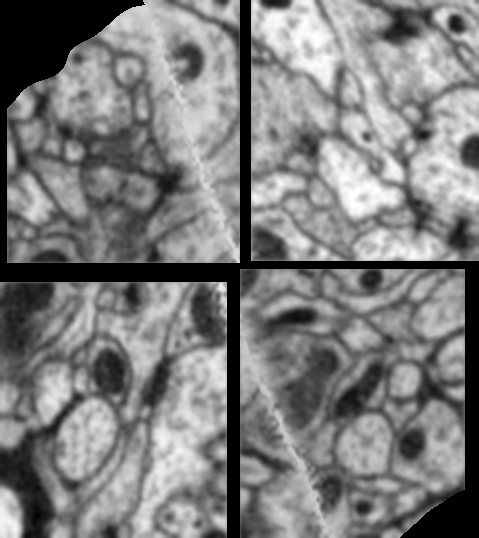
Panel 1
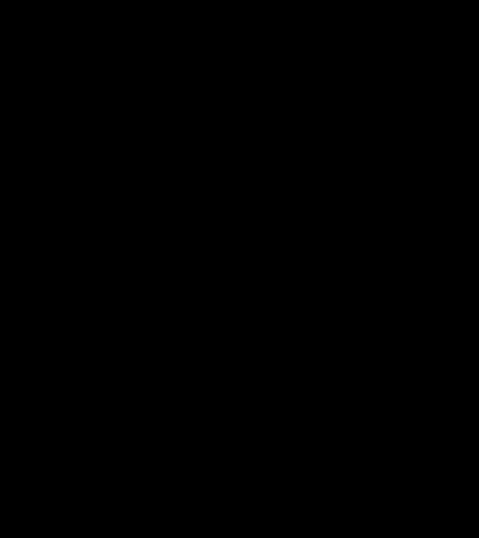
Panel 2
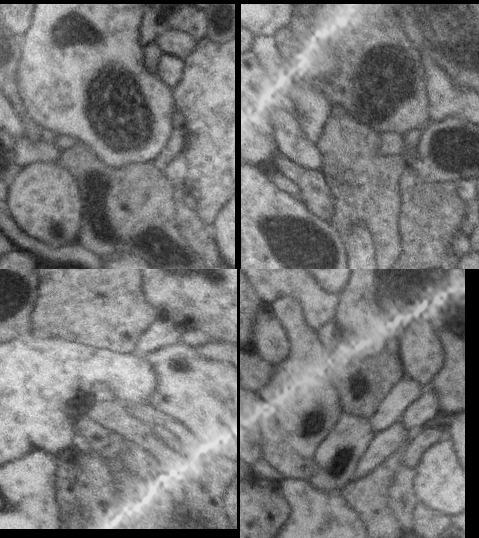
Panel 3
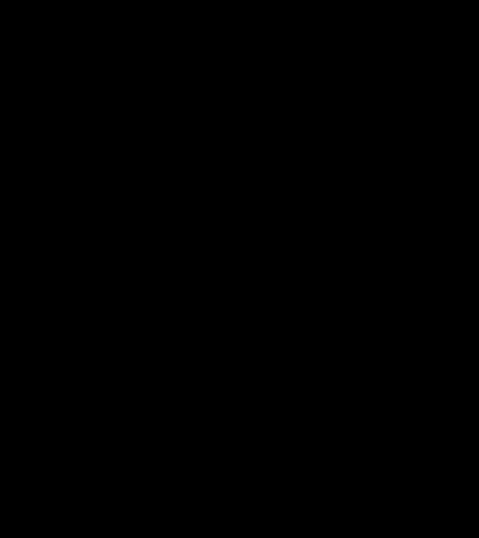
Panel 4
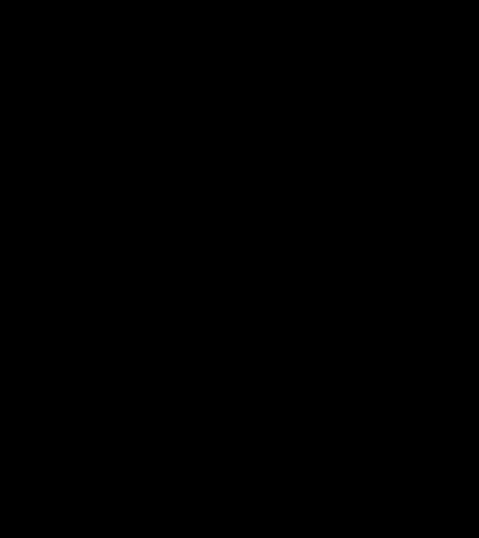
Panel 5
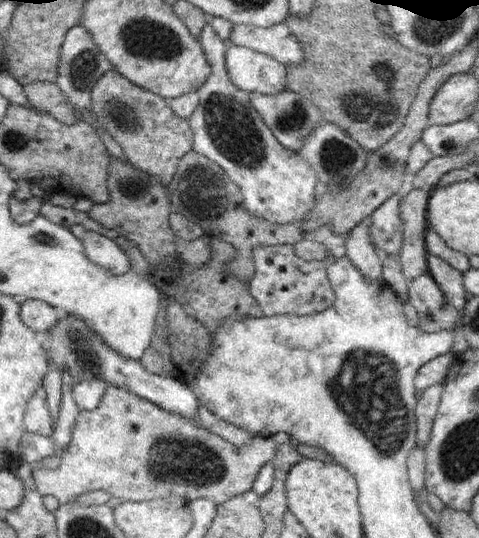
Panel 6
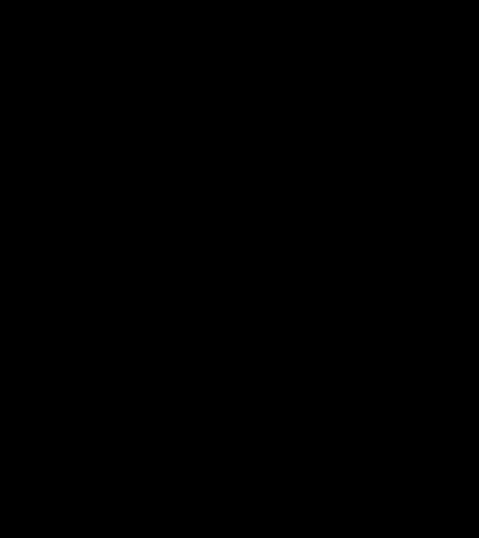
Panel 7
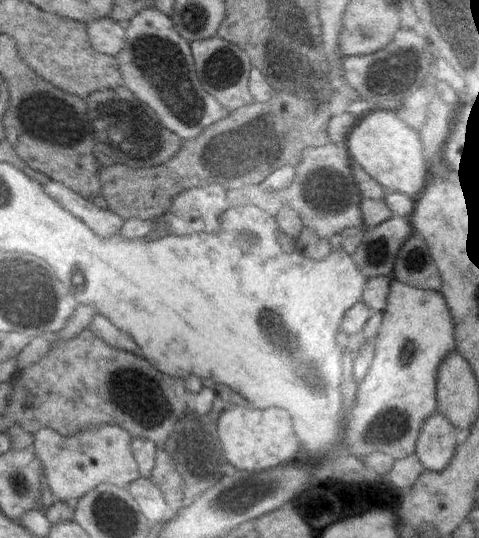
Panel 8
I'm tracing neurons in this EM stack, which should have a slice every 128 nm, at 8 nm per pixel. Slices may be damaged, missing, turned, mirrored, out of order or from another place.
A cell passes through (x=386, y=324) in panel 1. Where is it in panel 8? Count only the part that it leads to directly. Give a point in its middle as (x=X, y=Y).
(x=267, y=3)

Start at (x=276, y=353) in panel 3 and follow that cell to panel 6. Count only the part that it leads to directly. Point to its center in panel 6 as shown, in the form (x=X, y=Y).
(x=254, y=73)

